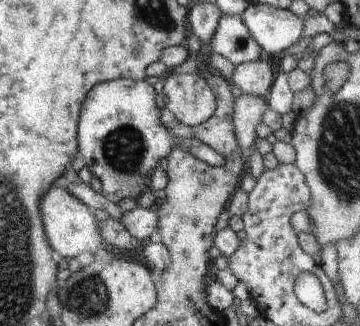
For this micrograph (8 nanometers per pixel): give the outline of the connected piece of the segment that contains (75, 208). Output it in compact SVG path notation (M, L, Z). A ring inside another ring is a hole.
M58 183L53 186L43 196L40 208L49 245L61 257L67 259L67 257L77 257L81 253L95 255L101 249L101 243L104 239L99 231L97 218L82 201L69 193L69 190L63 185Z

